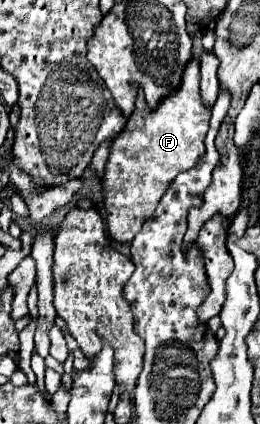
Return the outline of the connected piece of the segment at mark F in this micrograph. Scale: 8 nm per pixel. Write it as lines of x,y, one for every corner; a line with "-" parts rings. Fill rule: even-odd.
191,58
181,74
181,86
165,96
157,108
149,108
143,90
139,90
135,112
125,130
115,138
103,176
107,230
117,242
131,242
143,222
153,216
161,196
173,178
199,164
205,154
205,136
209,130
211,108
201,100
199,60

